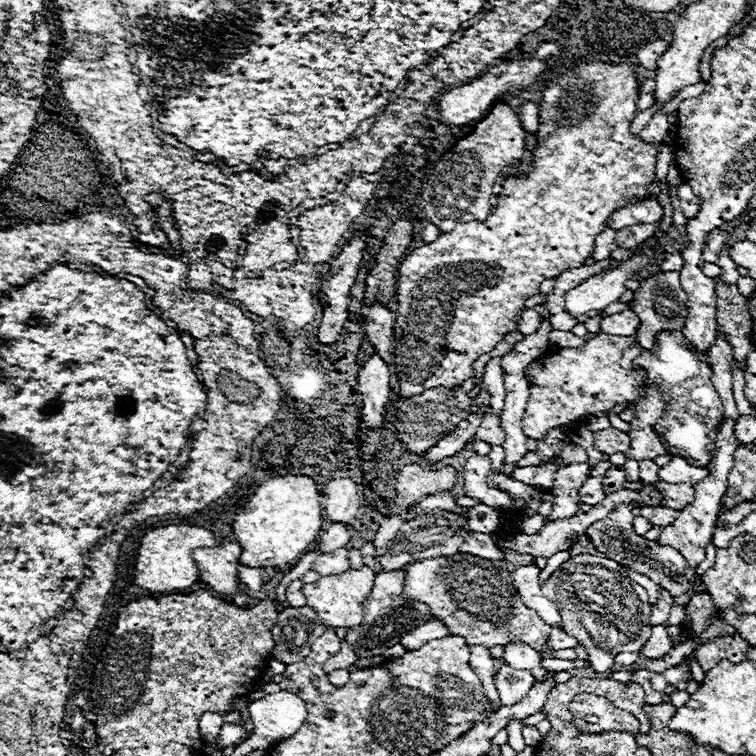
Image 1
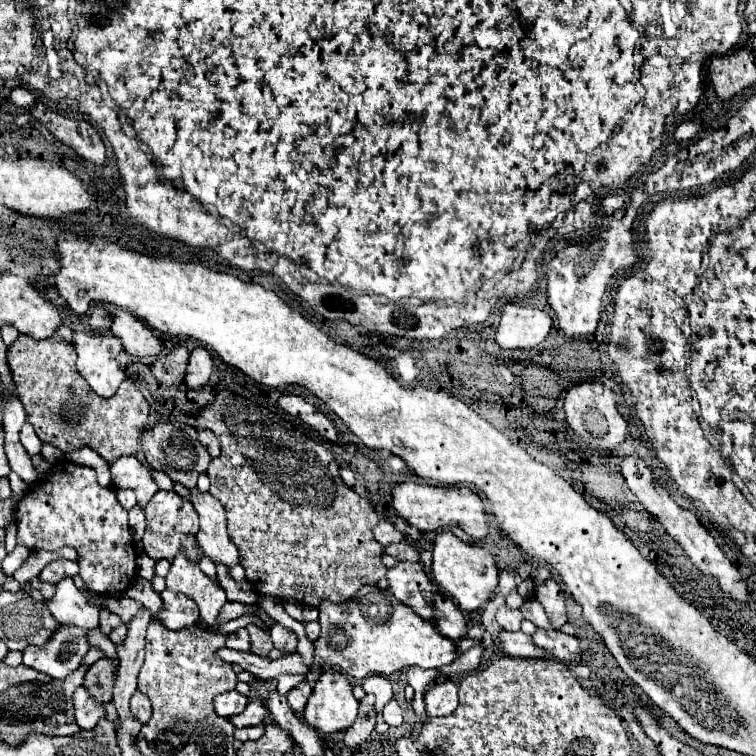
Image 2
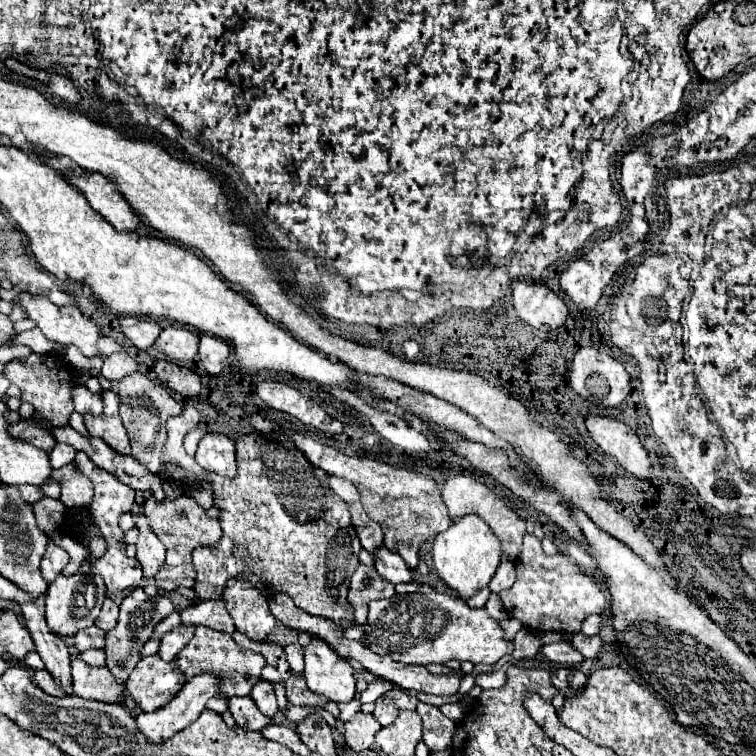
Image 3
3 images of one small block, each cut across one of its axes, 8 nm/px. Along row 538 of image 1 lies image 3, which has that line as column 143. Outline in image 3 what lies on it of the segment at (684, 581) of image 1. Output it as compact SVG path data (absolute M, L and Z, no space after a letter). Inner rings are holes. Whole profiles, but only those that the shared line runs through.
M142 588L134 590L130 596L126 596L120 604L120 620L114 630L106 632L106 644L104 644L104 654L106 654L106 668L112 672L112 676L118 680L118 684L126 684L126 676L136 668L142 646L150 640L150 634L154 626L162 620L162 616L168 616L174 612L172 602L166 596L150 598Z

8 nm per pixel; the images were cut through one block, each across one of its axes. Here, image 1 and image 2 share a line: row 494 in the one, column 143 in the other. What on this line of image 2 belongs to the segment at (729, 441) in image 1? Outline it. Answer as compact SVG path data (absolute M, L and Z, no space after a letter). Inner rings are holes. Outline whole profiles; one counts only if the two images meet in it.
M134 692L134 696L130 698L130 710L142 724L146 724L150 720L150 716L152 716L150 698L144 696L142 692Z

